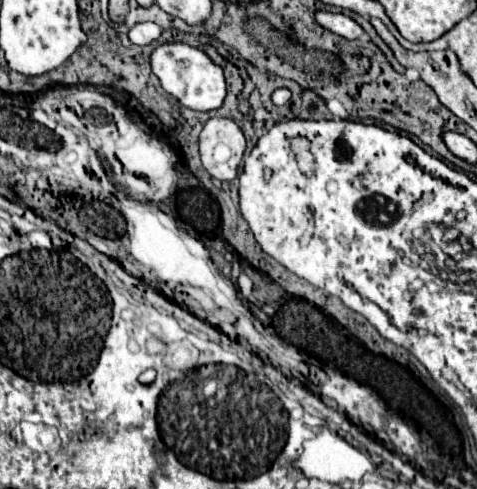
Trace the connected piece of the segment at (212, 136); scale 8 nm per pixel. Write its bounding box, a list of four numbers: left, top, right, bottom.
[201,118,245,180]

